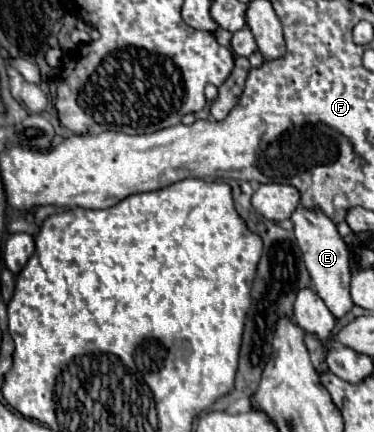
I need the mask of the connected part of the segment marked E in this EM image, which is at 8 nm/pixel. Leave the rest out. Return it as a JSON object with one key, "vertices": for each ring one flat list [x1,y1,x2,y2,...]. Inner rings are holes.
{"vertices":[[297,207,291,215,291,221,295,223,295,237,299,243,299,249,305,257,307,271,315,283,315,289,319,297,325,301,325,305,331,309,335,317,343,317,351,307,351,295,349,295,349,281,351,281,351,271,349,271,349,247,337,233,335,223,319,209,307,209,307,207]]}

